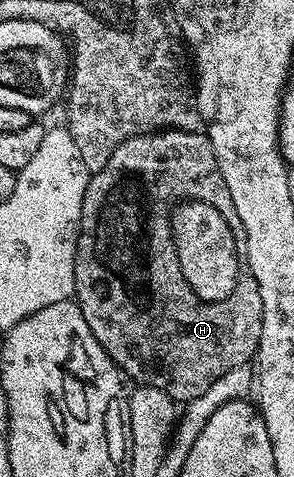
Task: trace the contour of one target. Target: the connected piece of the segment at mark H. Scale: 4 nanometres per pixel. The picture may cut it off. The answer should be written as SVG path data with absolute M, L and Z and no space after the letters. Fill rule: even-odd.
M160 129L124 139L124 143L112 151L108 163L104 163L100 172L91 176L84 191L74 260L73 300L78 302L84 323L88 323L100 347L106 349L106 354L129 380L131 377L138 385L156 387L176 403L204 395L204 391L208 391L220 375L232 371L232 367L247 364L258 352L260 327L264 323L264 307L260 303L260 291L254 277L239 276L238 286L223 301L201 301L184 279L174 238L164 235L164 221L162 225L161 215L154 213L158 205L169 206L184 201L203 201L216 207L216 211L224 215L228 227L241 230L240 215L236 215L228 183L224 183L224 175L220 175L212 143L205 132ZM134 209L138 213L150 213L142 225L146 232L142 237L146 244L146 261L134 261Z

